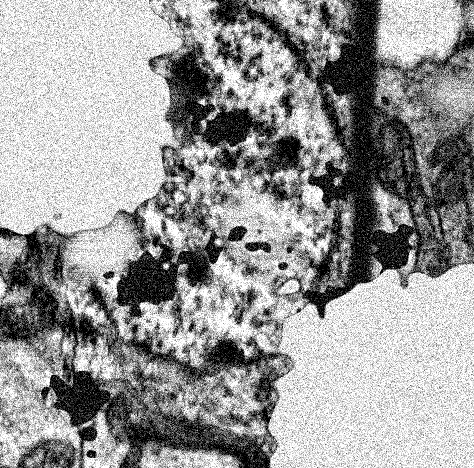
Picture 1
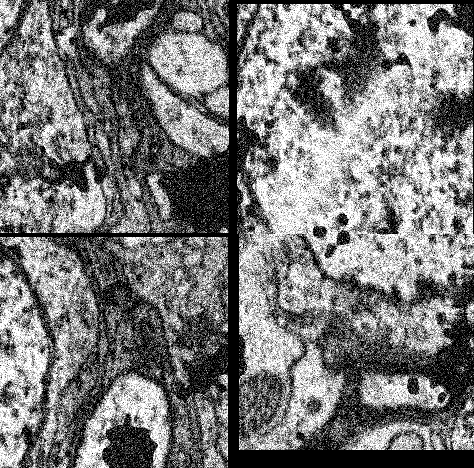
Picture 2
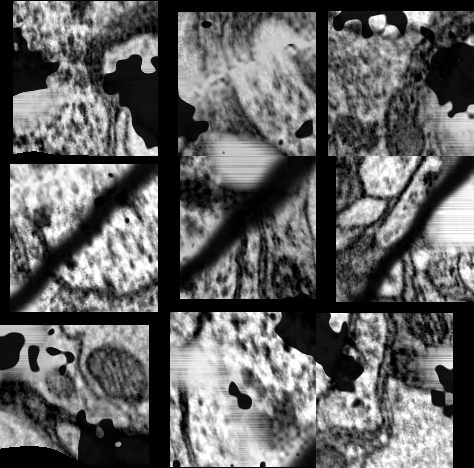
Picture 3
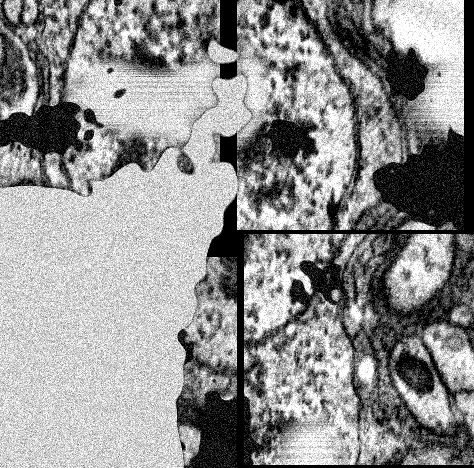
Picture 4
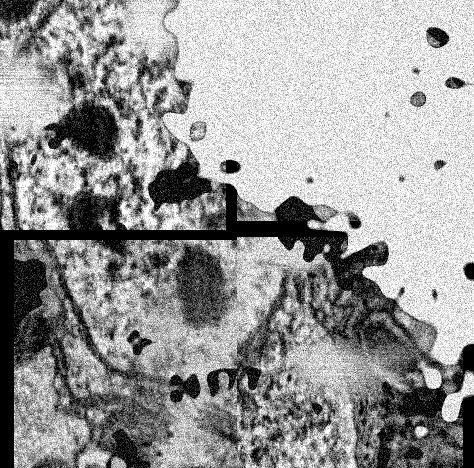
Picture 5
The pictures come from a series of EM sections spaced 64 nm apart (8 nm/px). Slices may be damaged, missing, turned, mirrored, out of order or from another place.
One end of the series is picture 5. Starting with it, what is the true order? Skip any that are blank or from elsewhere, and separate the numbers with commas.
5, 4, 3, 2, 1

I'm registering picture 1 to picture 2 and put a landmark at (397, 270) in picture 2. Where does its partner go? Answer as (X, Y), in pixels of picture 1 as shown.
(193, 340)

